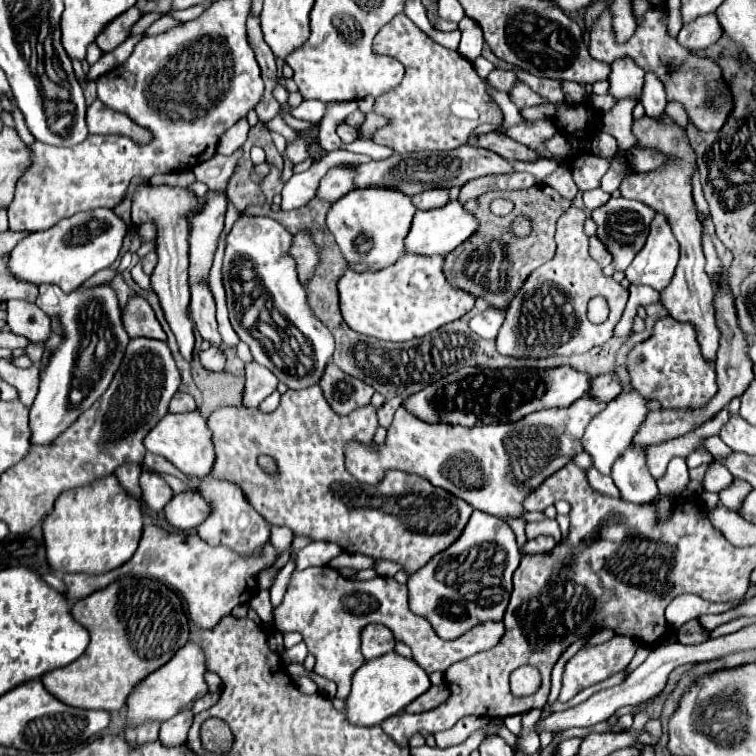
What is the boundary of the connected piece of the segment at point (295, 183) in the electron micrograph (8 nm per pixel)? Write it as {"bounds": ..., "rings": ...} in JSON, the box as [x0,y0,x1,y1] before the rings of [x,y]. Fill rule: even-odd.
{"bounds":[280,151,370,211],"rings":[[[332,151],[332,153],[328,153],[324,159],[320,159],[320,163],[314,163],[308,171],[292,175],[292,179],[282,189],[282,205],[280,205],[280,209],[290,211],[290,209],[298,209],[298,207],[306,205],[316,195],[320,179],[334,165],[338,165],[338,163],[367,163],[369,161],[370,157],[368,155],[348,151]]]}

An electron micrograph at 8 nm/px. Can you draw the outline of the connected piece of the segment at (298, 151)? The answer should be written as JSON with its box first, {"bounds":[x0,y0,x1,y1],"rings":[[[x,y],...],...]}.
{"bounds":[285,135,313,163],"rings":[[[299,135],[299,137],[292,144],[287,145],[285,155],[288,155],[288,157],[294,161],[294,163],[304,161],[306,157],[309,157],[307,143],[310,143],[313,140],[313,136],[303,137]]]}

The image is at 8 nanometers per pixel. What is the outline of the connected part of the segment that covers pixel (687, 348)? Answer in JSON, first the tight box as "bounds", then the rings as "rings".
{"bounds":[626,317,718,409],"rings":[[[670,317],[660,319],[652,337],[630,351],[626,365],[632,377],[632,389],[642,395],[654,395],[662,403],[662,409],[698,409],[718,391],[714,363],[702,359],[694,329],[688,323],[674,323]]]}

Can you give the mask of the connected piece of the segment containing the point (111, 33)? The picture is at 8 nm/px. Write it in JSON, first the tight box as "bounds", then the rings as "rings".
{"bounds":[96,5,142,53],"rings":[[[134,5],[130,7],[126,13],[122,13],[118,19],[114,19],[114,23],[110,23],[110,27],[106,27],[106,31],[96,39],[96,45],[102,49],[102,53],[110,53],[114,51],[120,43],[124,43],[130,37],[130,29],[132,25],[142,17],[140,9]]]}

